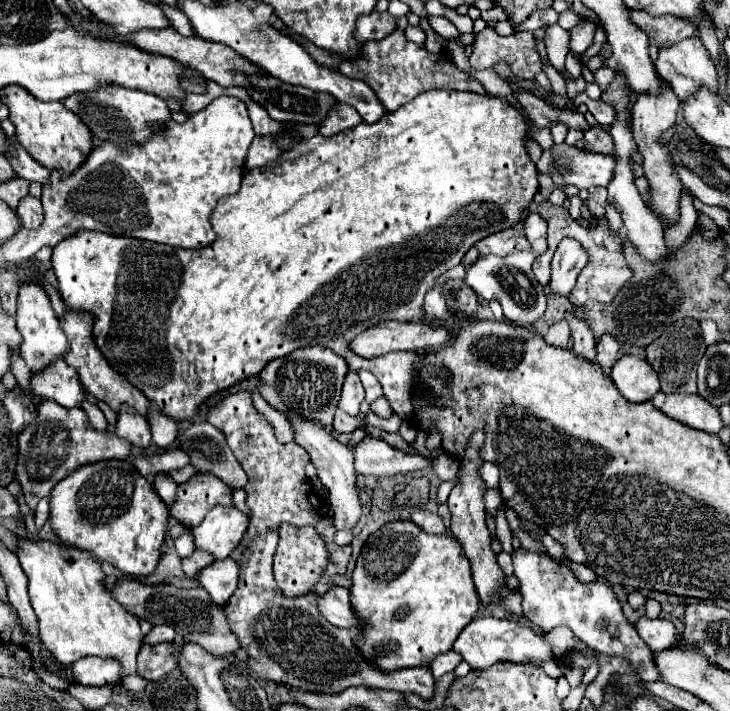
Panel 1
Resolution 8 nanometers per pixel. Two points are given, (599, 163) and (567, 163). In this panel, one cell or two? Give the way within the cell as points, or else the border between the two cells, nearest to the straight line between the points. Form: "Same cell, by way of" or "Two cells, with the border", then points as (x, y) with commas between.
Same cell, by way of (583, 163)

